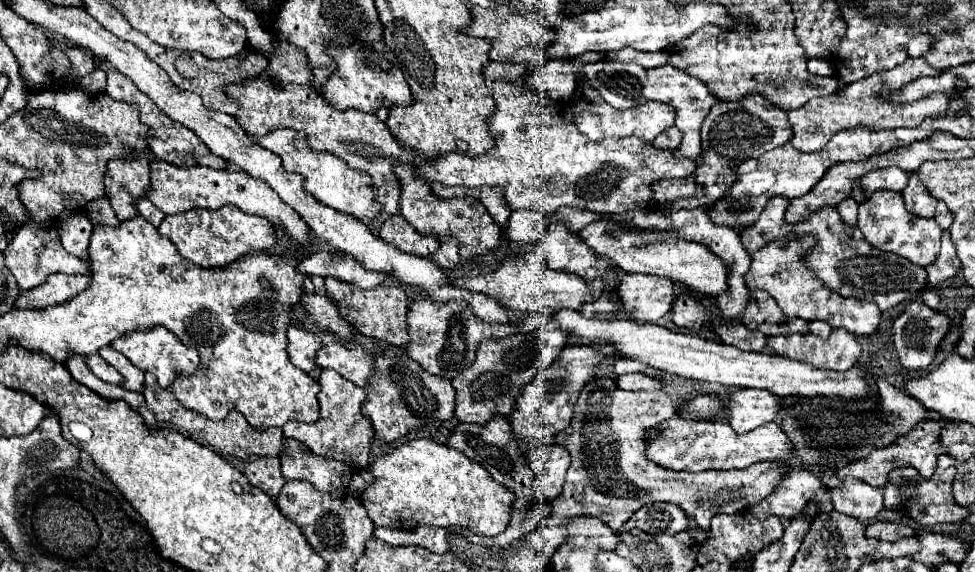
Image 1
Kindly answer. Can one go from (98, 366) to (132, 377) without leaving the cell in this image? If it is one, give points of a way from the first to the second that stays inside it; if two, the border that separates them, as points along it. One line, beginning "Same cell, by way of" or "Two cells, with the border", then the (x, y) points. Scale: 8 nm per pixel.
Two cells, with the border (99, 352), (99, 355), (122, 375), (120, 386)

